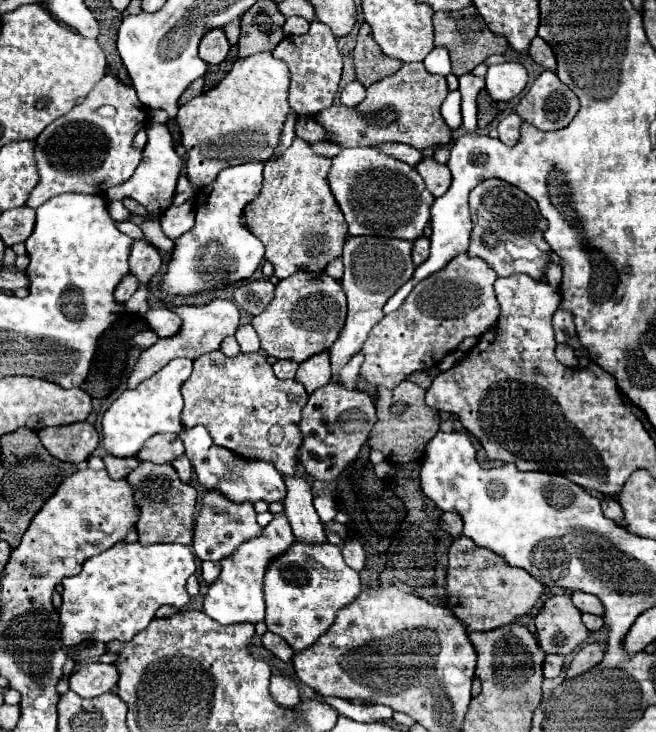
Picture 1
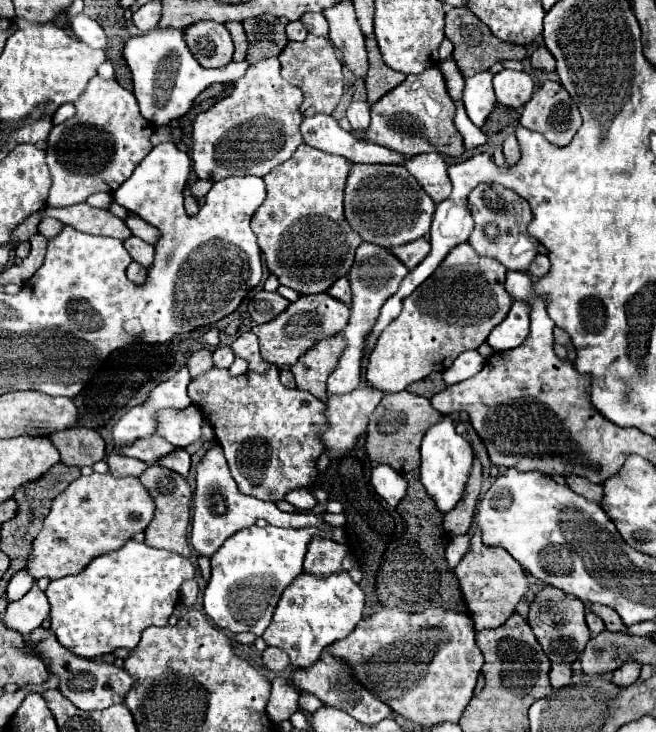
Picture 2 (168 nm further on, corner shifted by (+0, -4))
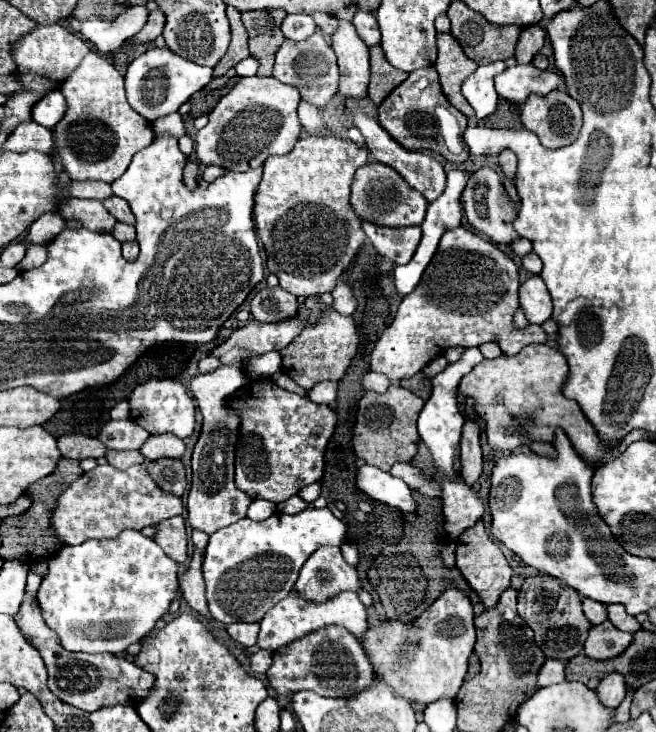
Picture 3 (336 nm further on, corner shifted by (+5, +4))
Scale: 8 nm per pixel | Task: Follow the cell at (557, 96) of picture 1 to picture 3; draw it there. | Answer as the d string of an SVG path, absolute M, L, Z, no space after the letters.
M558 90L558 92L550 92L546 96L530 96L524 104L522 104L522 124L526 130L534 132L542 146L546 148L564 148L568 144L572 144L576 140L576 136L580 134L582 128L582 110L580 104L570 98L566 92Z

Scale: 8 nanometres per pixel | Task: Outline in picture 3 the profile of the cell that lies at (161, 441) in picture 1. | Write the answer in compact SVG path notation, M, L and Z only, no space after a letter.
M108 420L108 424L104 424L104 428L100 428L98 440L106 448L138 450L146 442L148 436L150 434L132 420Z

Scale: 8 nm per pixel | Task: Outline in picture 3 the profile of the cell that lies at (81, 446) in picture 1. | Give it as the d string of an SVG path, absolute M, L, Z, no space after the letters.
M82 434L60 436L58 448L64 458L74 458L74 460L100 458L106 454L106 446L98 438L90 438L90 436L82 436Z

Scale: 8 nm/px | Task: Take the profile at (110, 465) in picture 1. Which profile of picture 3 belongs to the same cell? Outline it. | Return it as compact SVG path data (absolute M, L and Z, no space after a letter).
M108 450L106 452L106 460L108 464L112 464L114 468L118 470L126 470L134 464L144 464L144 456L138 452L138 450L126 450L126 452L120 452L120 450Z

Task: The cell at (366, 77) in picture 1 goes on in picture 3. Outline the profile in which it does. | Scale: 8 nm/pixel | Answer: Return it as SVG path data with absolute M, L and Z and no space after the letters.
M380 46L370 48L370 66L372 66L372 78L370 78L370 88L368 88L368 98L380 106L382 100L398 86L402 84L408 74L394 68L386 58Z

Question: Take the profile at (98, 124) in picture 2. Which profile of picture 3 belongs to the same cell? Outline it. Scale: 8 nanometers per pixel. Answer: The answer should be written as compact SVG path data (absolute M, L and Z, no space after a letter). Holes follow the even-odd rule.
M94 50L84 56L76 72L64 80L60 90L68 102L66 116L54 128L62 166L72 180L102 180L112 184L126 172L132 156L154 140L152 124L130 108L124 96L124 78ZM74 158L90 160L94 164L74 164Z

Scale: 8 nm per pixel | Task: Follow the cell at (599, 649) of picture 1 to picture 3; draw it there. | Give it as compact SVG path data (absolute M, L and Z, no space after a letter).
M606 620L604 624L590 628L584 650L594 660L608 660L622 654L632 642L632 638L632 634L618 630L610 620Z

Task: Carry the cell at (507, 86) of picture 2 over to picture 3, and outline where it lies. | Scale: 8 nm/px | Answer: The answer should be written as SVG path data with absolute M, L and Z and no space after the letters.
M518 64L496 76L496 92L510 102L524 102L530 94L548 94L562 90L564 78L552 70L538 70L534 64Z

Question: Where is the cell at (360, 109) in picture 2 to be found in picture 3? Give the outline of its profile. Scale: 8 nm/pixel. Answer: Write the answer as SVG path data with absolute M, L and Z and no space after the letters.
M362 112L354 114L354 124L356 124L356 128L364 134L364 138L366 138L366 148L372 152L372 156L374 156L378 162L382 162L382 164L394 168L394 170L408 182L410 188L418 190L418 192L426 198L428 204L434 202L434 200L444 192L444 186L446 186L446 172L444 172L442 164L436 162L428 152L414 152L414 150L402 148L376 120L372 120L370 116L366 116L366 114L362 114Z

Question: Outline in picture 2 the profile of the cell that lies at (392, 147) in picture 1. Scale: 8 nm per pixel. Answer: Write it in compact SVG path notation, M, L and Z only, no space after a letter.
M327 114L303 118L301 136L305 144L317 150L325 150L329 154L339 154L355 164L403 164L405 162L405 156L397 154L391 148L357 140L353 132L345 132L337 124L337 120Z

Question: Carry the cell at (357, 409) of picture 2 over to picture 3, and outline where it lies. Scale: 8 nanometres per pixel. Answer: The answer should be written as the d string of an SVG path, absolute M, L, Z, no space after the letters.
M368 372L368 374L364 376L364 380L362 380L362 386L364 386L366 390L374 390L374 392L386 392L390 384L392 384L392 382L388 382L388 376L378 374L378 372Z

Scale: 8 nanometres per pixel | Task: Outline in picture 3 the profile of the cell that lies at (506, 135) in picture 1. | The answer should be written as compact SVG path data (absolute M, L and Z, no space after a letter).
M504 150L504 152L498 156L498 164L500 164L502 174L504 174L508 180L514 180L514 176L516 176L516 154L510 152L510 150Z

